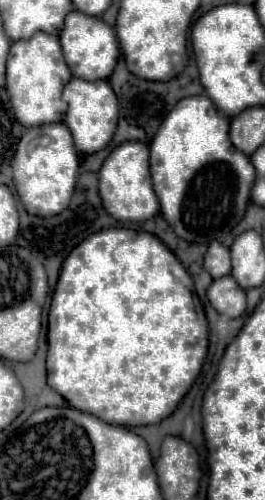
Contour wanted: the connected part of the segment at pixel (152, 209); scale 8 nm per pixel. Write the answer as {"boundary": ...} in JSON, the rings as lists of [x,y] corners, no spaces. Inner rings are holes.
{"boundary":[[[124,142],[110,152],[104,160],[100,174],[100,198],[106,212],[116,220],[144,222],[158,214],[158,198],[152,190],[150,166],[148,166],[148,144],[144,142]]]}

